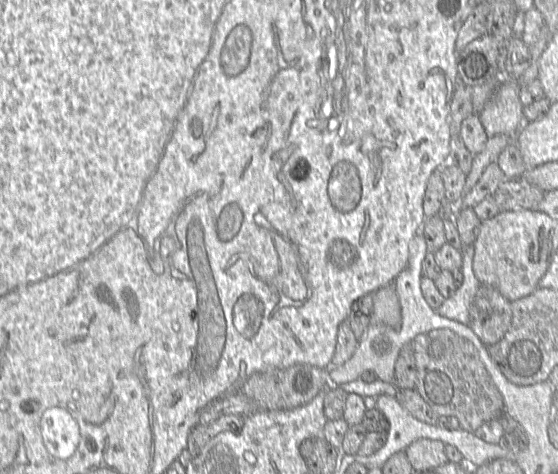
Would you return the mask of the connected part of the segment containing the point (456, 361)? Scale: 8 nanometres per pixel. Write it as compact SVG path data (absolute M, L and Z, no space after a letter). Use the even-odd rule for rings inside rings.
M435 329L415 336L412 347L416 365L415 389L437 415L456 417L460 428L469 432L474 432L483 423L504 415L502 396L485 369L478 351L469 340L449 329Z

